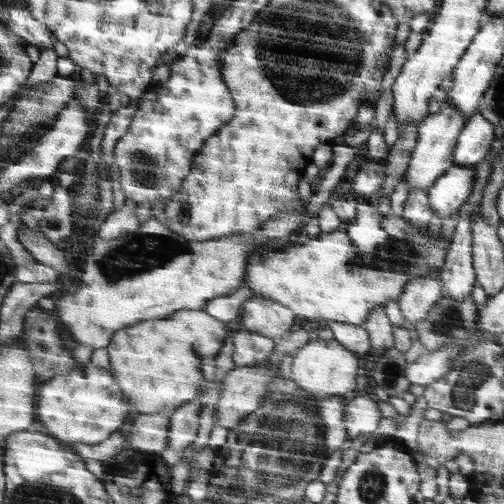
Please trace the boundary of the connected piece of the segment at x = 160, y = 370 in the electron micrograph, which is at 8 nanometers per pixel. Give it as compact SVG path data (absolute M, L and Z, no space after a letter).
M186 309L167 316L165 319L145 320L124 327L122 332L117 332L107 350L111 356L114 376L124 388L134 410L138 410L138 414L166 413L172 416L176 410L185 404L192 403L200 394L200 388L206 382L204 370L202 370L202 359L220 354L220 350L224 348L231 334L231 330L223 320L212 316L205 309L199 311Z

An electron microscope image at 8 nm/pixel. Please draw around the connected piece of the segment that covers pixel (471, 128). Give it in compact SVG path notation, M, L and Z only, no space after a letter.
M479 112L467 119L455 152L454 166L476 167L493 150L496 140L493 125Z

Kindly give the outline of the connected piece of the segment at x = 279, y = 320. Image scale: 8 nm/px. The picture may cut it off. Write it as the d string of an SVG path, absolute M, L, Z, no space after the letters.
M256 295L243 305L242 326L272 339L282 339L294 324L294 314L272 298Z

